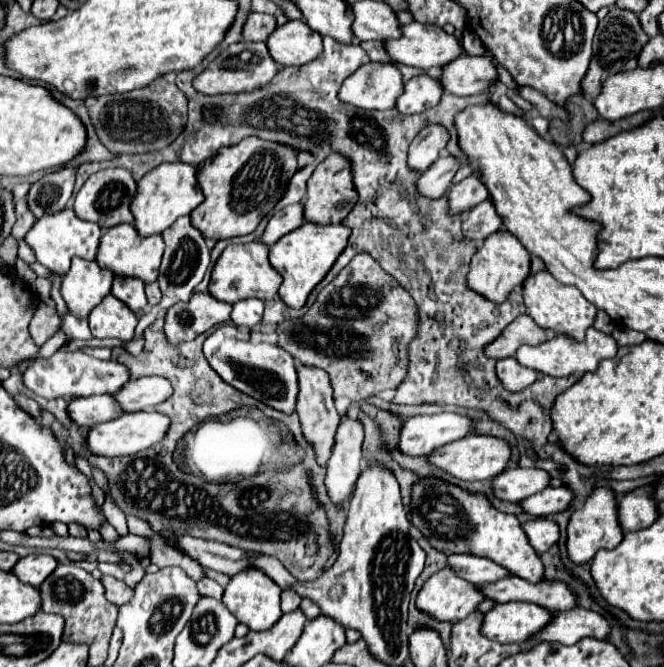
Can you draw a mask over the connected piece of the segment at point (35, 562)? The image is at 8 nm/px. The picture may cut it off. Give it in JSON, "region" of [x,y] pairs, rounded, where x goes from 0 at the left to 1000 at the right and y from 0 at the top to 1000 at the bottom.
{"region":[[[41,832],[26,841],[20,850],[20,859],[35,871],[50,880],[59,880],[86,850],[83,835],[77,832]]]}

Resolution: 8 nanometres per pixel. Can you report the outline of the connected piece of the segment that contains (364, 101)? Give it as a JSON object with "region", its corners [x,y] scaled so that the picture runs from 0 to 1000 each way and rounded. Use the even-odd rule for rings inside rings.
{"region":[[[559,91],[526,112],[511,148],[544,163],[589,163],[607,133],[607,112],[595,94]]]}

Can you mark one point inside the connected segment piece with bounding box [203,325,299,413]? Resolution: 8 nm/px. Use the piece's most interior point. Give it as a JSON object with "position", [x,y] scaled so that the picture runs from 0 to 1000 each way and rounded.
{"position":[398,556]}

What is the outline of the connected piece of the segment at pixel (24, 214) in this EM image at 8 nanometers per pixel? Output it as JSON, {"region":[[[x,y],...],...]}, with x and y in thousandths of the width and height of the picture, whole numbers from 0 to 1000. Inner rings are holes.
{"region":[[[32,298],[32,301],[26,301],[26,304],[23,304],[23,319],[26,319],[26,331],[23,331],[20,343],[17,343],[17,352],[29,361],[29,358],[35,358],[35,355],[38,355],[38,349],[50,340],[53,325],[50,325],[50,322],[47,322],[47,316],[41,313],[38,298]]]}

